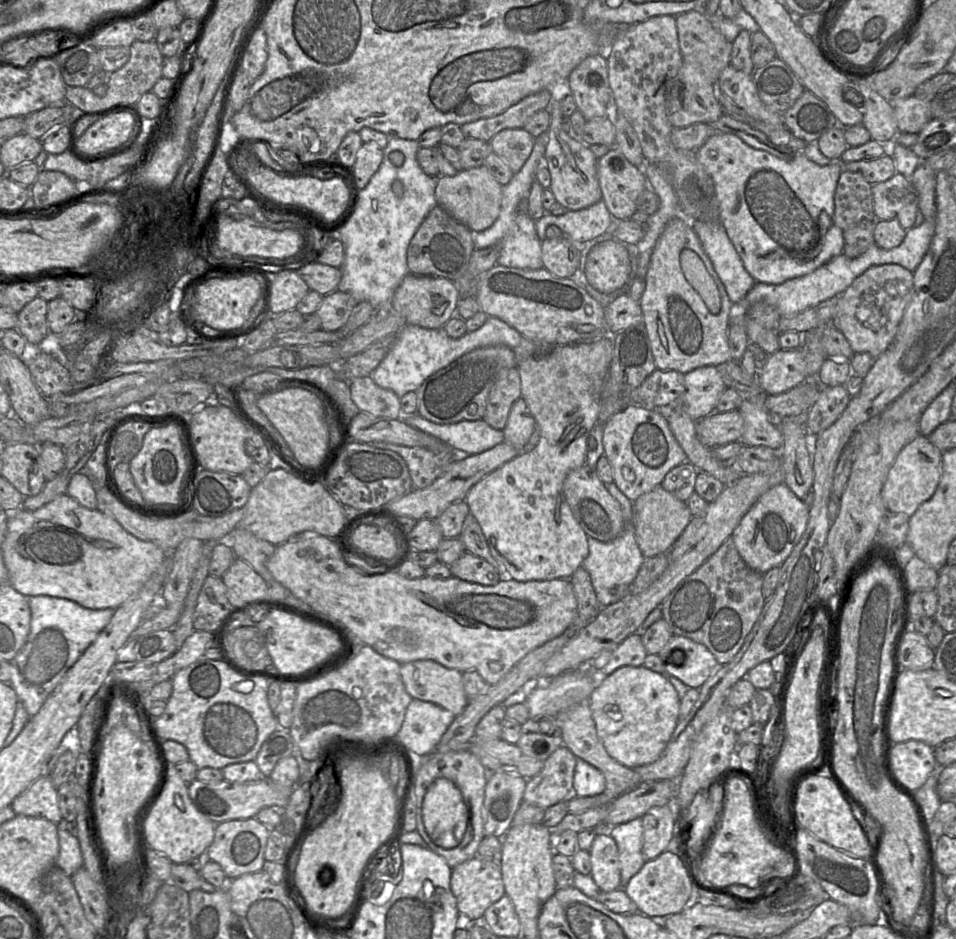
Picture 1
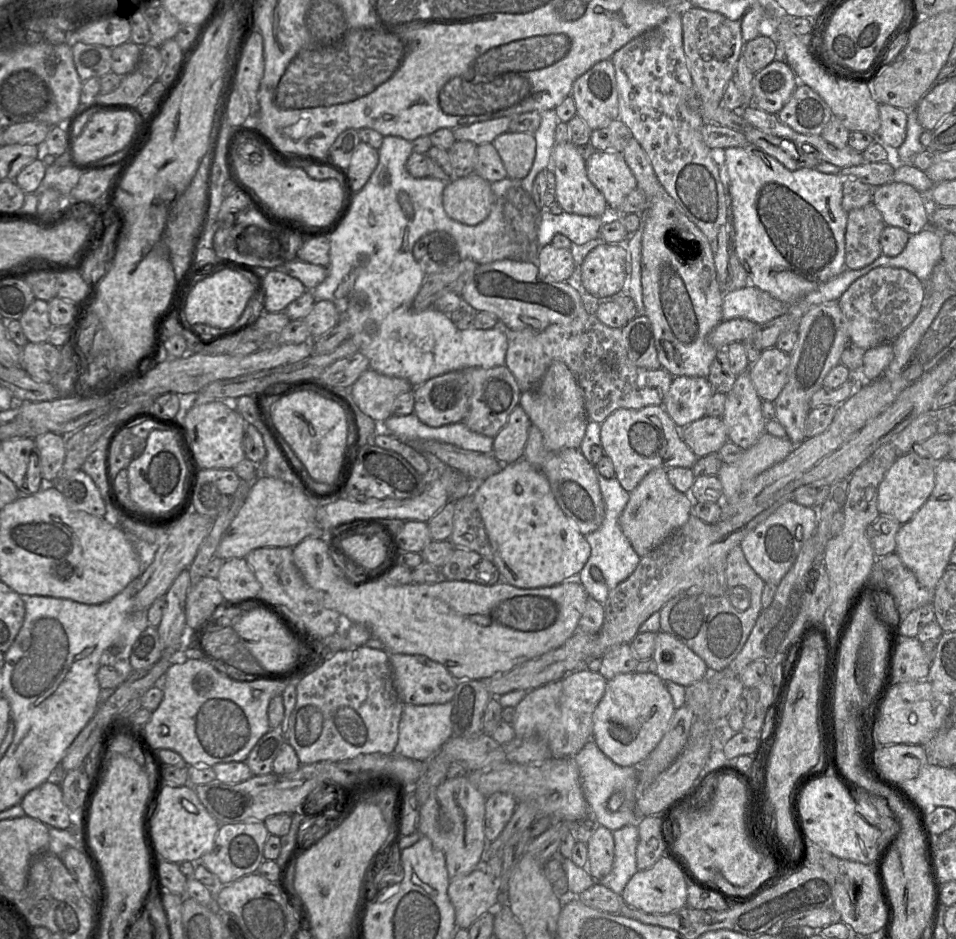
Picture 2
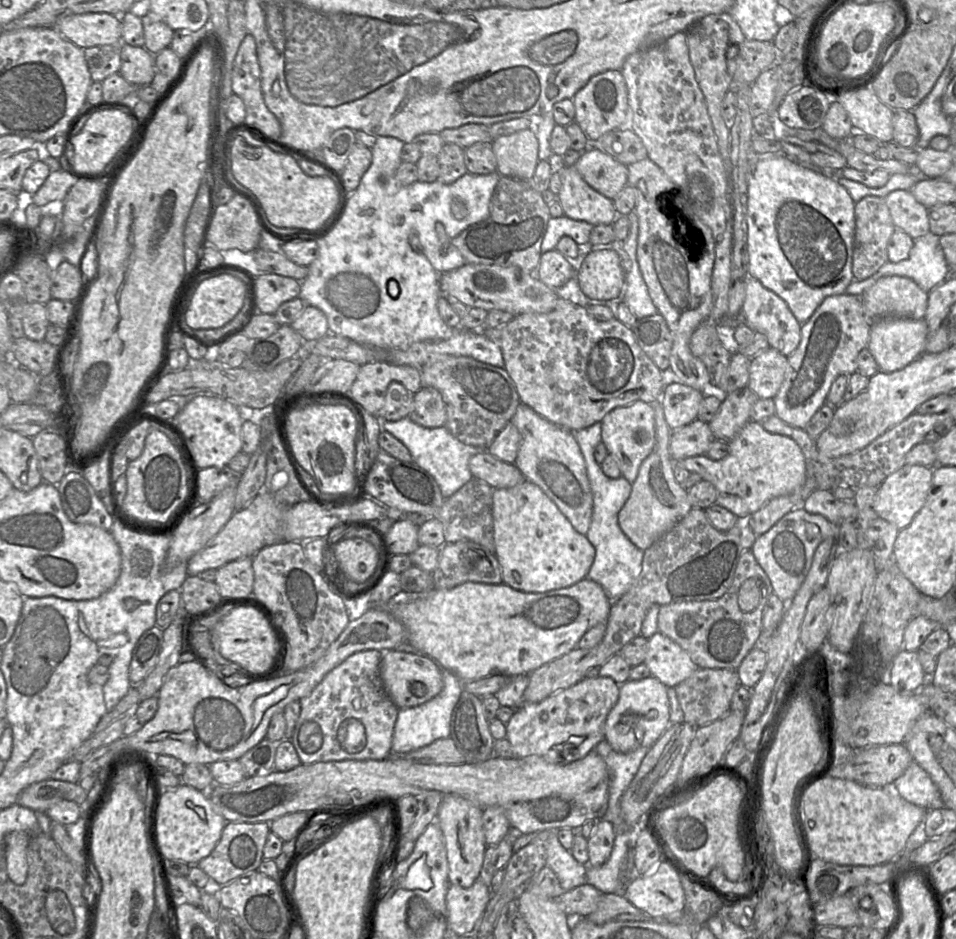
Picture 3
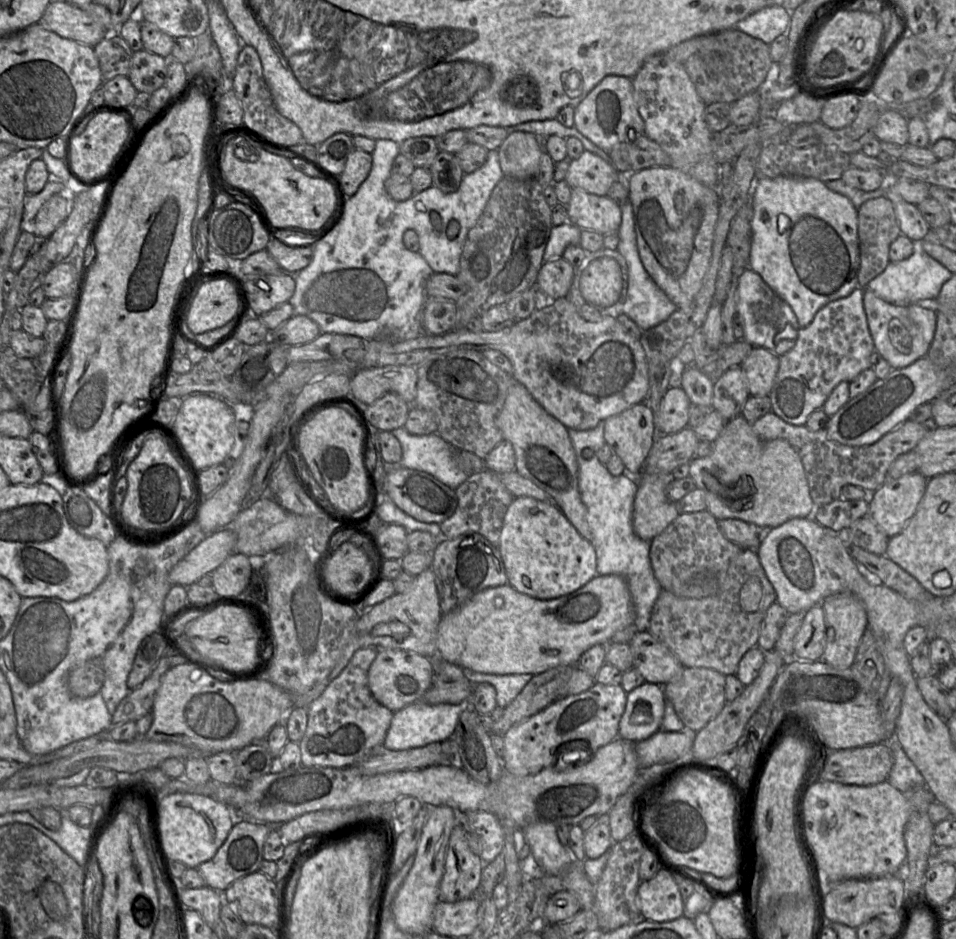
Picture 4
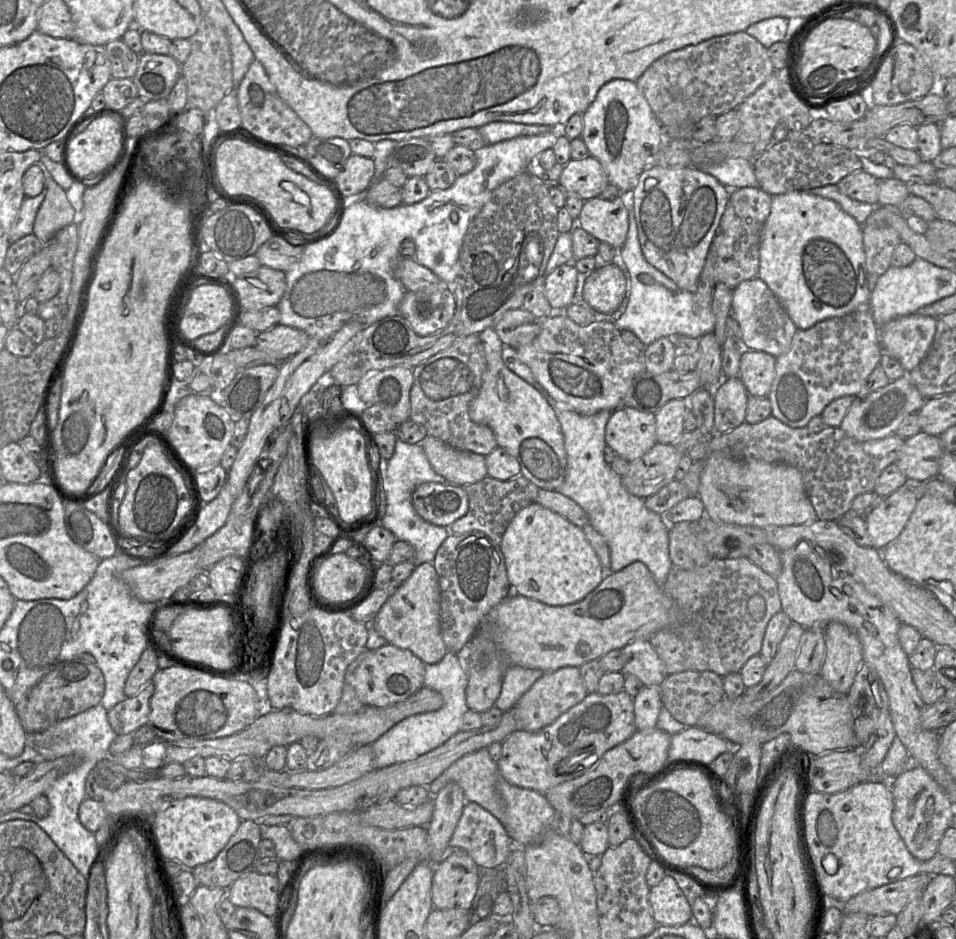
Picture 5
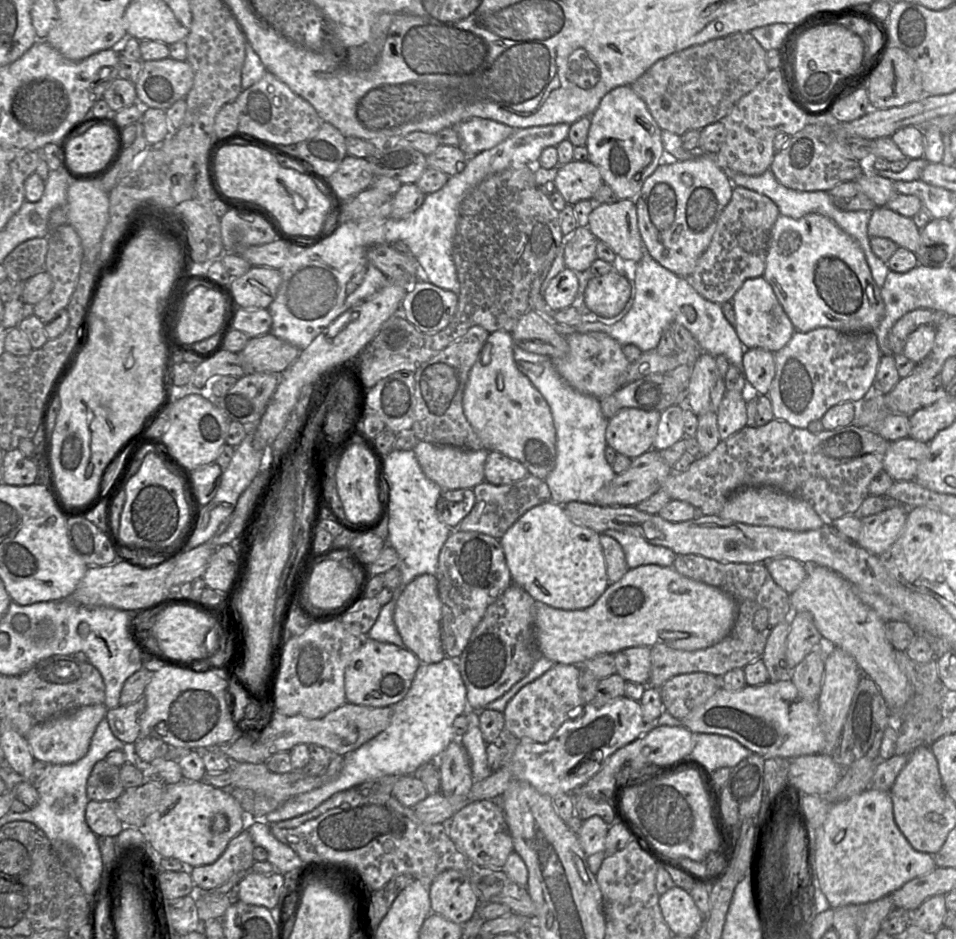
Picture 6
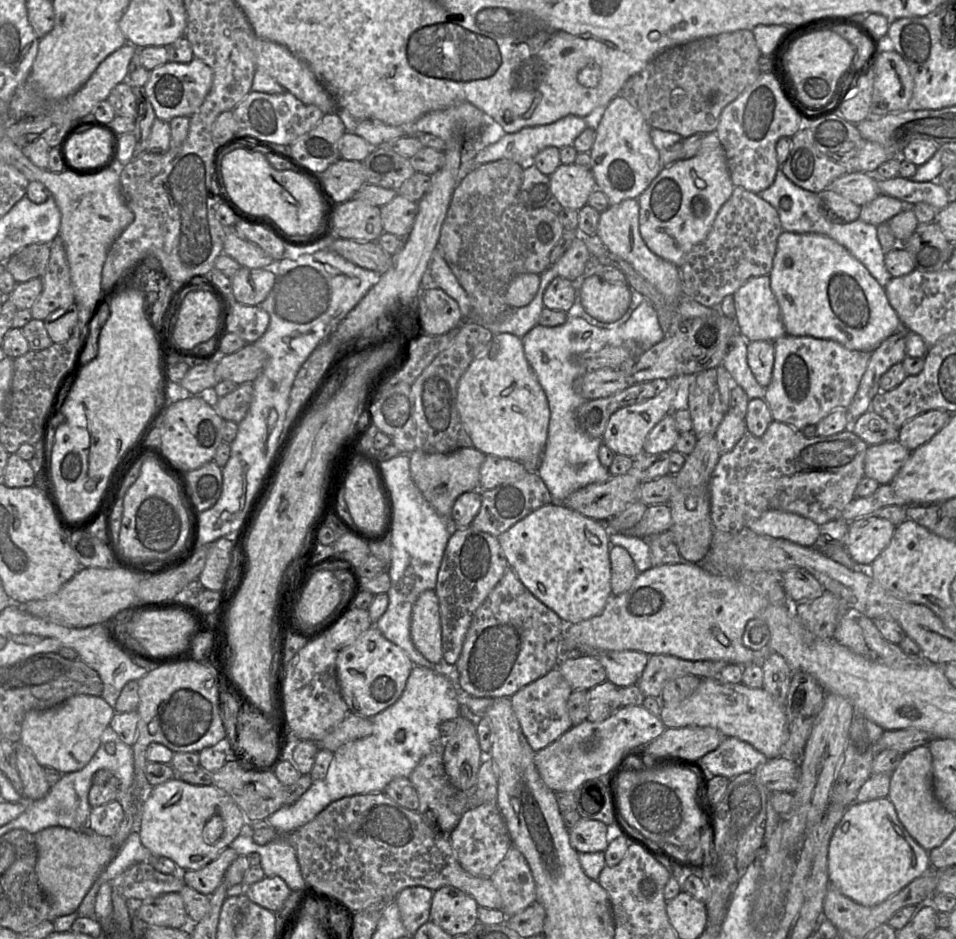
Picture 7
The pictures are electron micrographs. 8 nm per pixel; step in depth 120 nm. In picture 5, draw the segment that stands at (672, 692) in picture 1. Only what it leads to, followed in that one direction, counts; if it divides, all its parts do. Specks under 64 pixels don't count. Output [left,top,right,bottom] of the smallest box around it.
[633,686,662,731]

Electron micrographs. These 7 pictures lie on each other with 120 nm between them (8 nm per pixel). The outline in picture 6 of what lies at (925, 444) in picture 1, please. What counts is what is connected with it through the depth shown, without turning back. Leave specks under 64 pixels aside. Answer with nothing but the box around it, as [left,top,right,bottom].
[858,506,908,556]

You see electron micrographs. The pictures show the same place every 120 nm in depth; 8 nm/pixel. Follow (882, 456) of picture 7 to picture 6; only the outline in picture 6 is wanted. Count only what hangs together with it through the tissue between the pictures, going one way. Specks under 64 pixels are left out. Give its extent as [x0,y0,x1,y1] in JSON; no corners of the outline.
[883,437,928,481]

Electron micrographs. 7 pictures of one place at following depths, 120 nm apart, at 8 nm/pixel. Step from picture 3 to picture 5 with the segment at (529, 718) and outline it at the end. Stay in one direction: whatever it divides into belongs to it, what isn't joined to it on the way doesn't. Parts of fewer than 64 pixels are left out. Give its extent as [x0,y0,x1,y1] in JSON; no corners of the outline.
[497,690,636,794]

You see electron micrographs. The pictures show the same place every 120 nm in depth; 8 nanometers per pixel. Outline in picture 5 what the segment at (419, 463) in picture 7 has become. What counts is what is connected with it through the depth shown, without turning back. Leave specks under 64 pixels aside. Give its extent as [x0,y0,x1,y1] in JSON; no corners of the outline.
[420,435,487,486]

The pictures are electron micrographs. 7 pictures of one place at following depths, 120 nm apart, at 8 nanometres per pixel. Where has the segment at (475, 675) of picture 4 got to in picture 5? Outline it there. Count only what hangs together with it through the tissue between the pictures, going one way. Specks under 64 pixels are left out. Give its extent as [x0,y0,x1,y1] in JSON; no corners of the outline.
[494,665,544,712]

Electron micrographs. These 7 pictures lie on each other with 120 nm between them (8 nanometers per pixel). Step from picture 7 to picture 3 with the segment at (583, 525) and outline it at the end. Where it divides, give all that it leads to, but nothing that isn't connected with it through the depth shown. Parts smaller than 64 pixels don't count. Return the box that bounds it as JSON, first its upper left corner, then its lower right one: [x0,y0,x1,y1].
[493,483,595,593]

